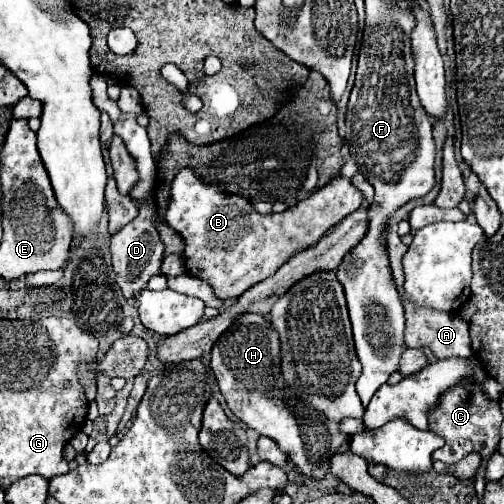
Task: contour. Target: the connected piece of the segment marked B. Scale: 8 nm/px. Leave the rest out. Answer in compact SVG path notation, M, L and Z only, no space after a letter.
M183 168L171 184L171 198L163 220L185 242L183 264L187 272L209 282L215 296L227 300L241 296L257 282L275 274L297 250L317 244L333 224L339 224L349 212L361 208L363 202L363 192L357 190L349 178L337 176L281 214L259 214L243 196L233 196L209 186L193 170Z

